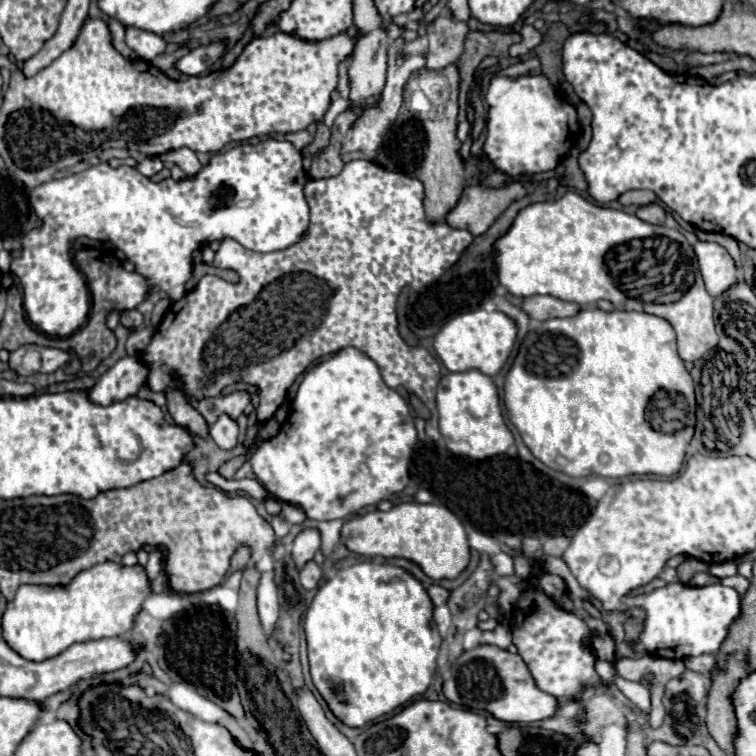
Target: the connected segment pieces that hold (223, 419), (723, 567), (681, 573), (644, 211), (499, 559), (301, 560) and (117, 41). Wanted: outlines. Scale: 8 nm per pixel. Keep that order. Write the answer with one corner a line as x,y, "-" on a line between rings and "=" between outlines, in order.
220,416
220,420
216,420
216,424
210,426
210,438
222,450
232,450
232,448
236,448
238,424
234,420
228,420
228,416
=
720,562
720,564
712,564
708,572
710,572
710,576
714,576
714,578
734,576
734,574
736,574
736,564
734,564
734,562
=
686,560
686,562
682,562
682,564
676,568
678,578
680,578
682,584
688,584
688,582
692,580
692,576
698,572
698,568
696,568
698,564
700,564
698,560
=
648,204
648,206
640,206
636,210
636,216
648,224
664,224
664,210
658,204
=
500,552
500,554
492,554
490,556
492,560
492,566
494,566
494,572
498,576
512,576
514,574
514,566
512,566
512,556
=
304,528
296,540
294,540
294,546
292,546
292,556
296,560
296,566
302,568
308,560
314,558
316,550
320,548
322,544
322,538
320,538
320,532
316,528
=
110,18
110,20
108,20
108,28
110,28
110,32
112,32
112,44
114,44
114,48
116,48
122,56
126,56
126,58
136,58
134,50
128,48
128,44
124,42
124,26
122,26
118,20

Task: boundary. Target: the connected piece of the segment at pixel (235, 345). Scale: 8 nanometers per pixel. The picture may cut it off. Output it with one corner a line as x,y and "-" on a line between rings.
368,160
348,162
338,176
308,180
304,194
310,206
308,240
302,240
284,252
270,254
246,250
232,238
220,242
212,264
238,272
240,282
230,284
216,276
204,276
192,292
182,300
172,302
156,328
152,342
142,352
148,366
146,386
152,392
164,392
170,386
176,386
192,404
210,396
220,396
220,392
234,382
252,384
260,390
260,404
256,408
258,422
268,422
284,402
292,382
312,362
330,356
344,346
354,346
380,366
382,378
390,388
404,386
428,406
432,420
426,422
426,436
434,442
440,440
434,402
440,366
426,348
408,346
400,338
396,300
404,286
416,286
420,290
438,280
460,258
474,236
468,230
450,228
444,220
434,224
428,222
422,206
424,188
420,180
402,172
384,170

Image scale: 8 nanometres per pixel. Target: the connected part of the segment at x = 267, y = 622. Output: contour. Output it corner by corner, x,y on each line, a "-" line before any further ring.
264,572
258,586
258,614
268,638
274,638
278,630
278,614
280,614
278,592
272,578
274,578
272,572

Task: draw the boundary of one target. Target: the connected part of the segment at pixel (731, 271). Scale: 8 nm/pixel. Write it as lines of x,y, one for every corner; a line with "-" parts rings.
696,240
692,248
696,252
706,290
712,296
720,296
720,292
724,292
736,282
738,272
726,248
722,248
716,242
702,242
702,240

